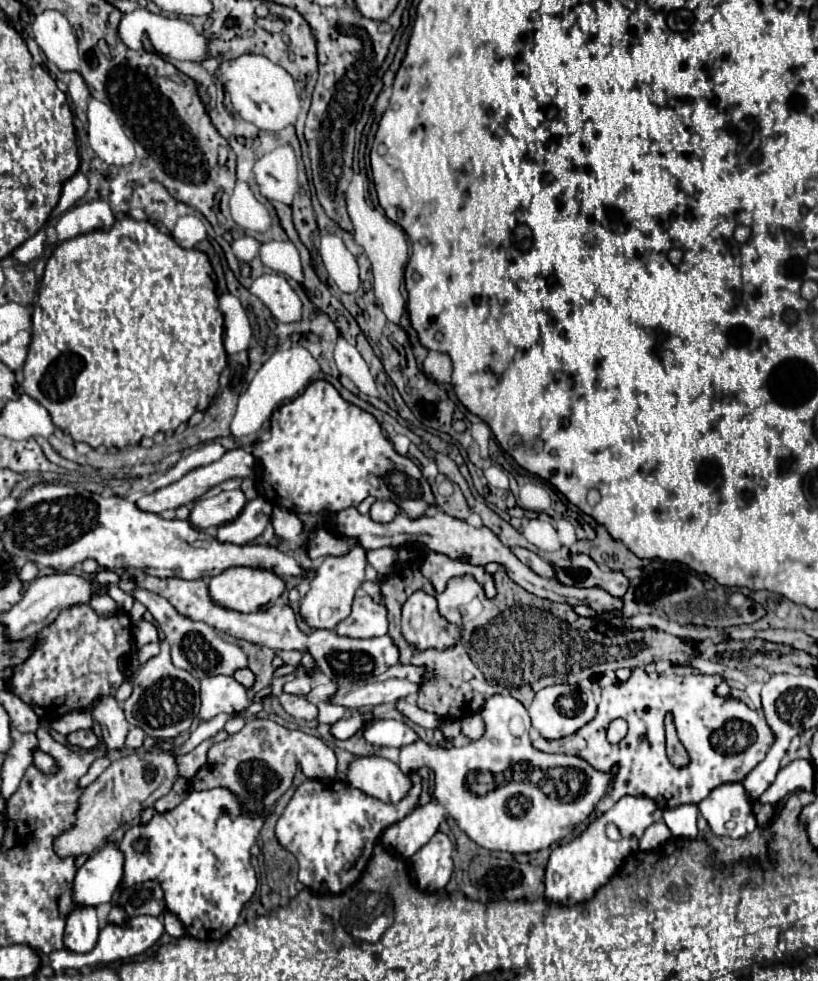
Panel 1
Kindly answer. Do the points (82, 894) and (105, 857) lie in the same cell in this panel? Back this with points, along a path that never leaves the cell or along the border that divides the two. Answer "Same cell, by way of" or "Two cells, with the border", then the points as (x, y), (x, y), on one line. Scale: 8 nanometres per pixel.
Same cell, by way of (101, 877)

